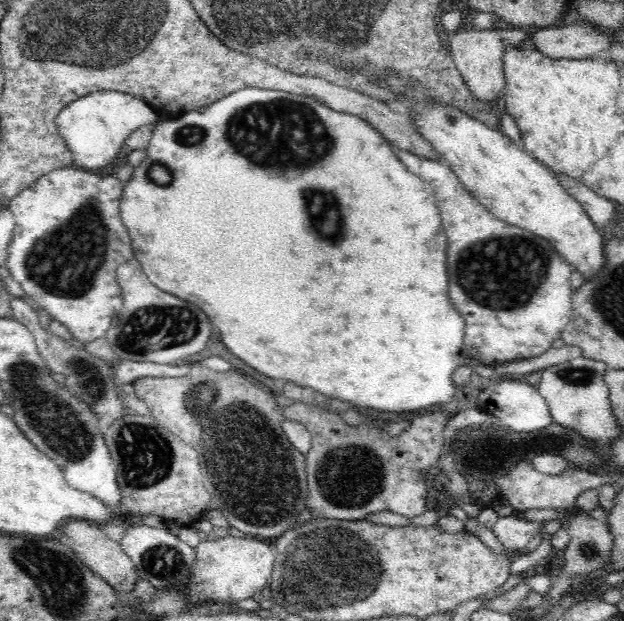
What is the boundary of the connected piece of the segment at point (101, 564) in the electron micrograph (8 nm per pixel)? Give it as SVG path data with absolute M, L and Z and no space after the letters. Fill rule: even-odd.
M83 519L70 520L69 523L63 524L63 528L70 547L93 573L103 577L121 595L129 595L135 589L135 583L140 577L133 561L122 550L120 542L108 538L99 525Z

